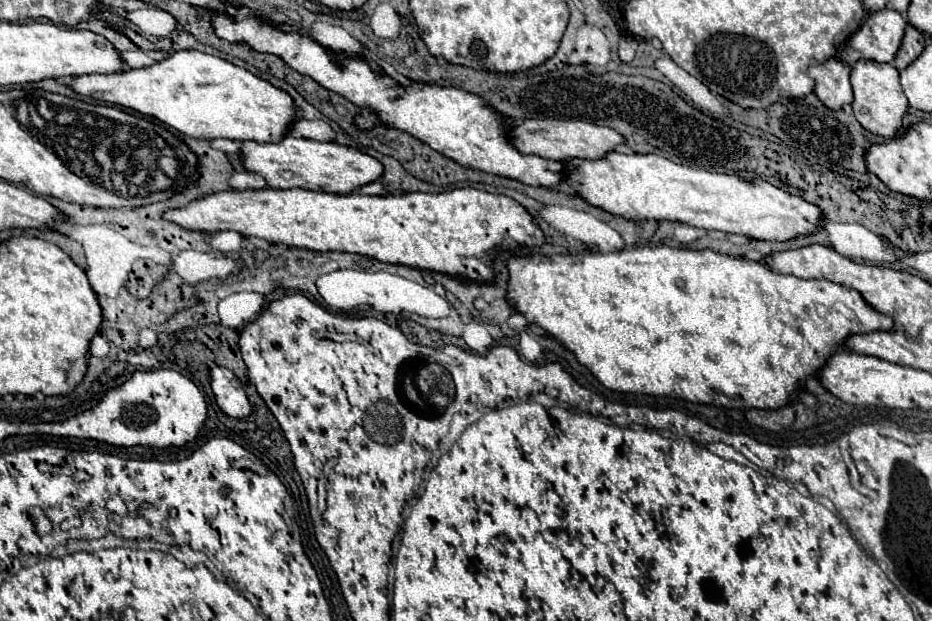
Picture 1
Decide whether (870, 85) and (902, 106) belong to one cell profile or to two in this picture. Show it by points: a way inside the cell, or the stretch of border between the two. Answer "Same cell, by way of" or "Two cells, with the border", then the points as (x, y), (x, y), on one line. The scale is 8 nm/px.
Same cell, by way of (885, 98)

